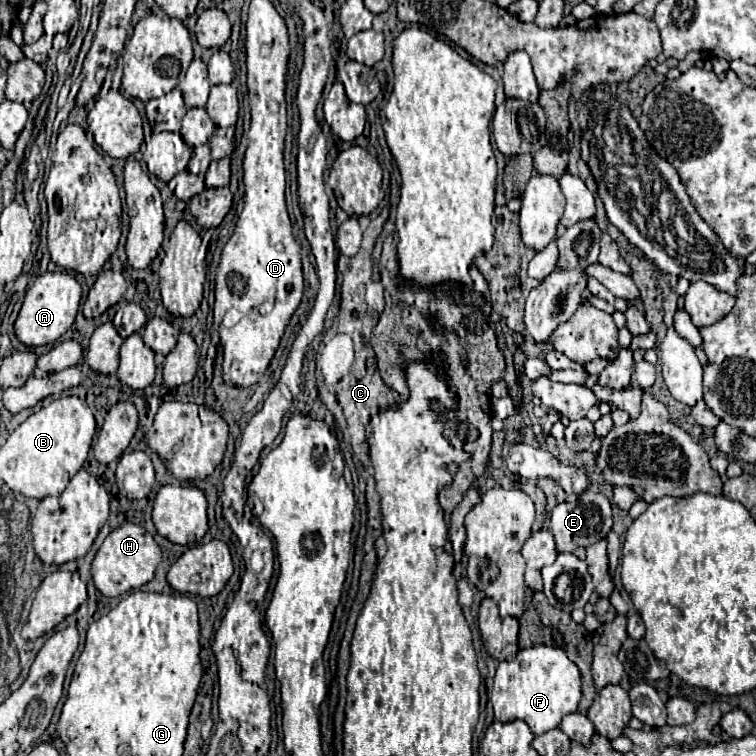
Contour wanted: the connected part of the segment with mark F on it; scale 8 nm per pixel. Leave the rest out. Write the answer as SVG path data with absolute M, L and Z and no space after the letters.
M534 646L520 650L514 660L504 660L496 668L492 706L498 722L524 720L532 734L544 734L560 726L560 720L578 708L580 670L560 648Z

